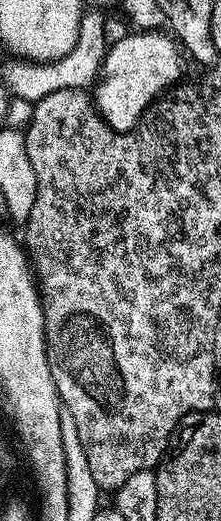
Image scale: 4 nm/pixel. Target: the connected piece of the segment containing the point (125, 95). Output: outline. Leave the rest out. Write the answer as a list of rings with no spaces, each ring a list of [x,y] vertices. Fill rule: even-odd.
[[[131,32],[123,40],[112,43],[105,51],[100,75],[95,82],[95,105],[101,119],[120,134],[133,129],[158,96],[182,81],[182,47],[168,33],[163,33]]]

